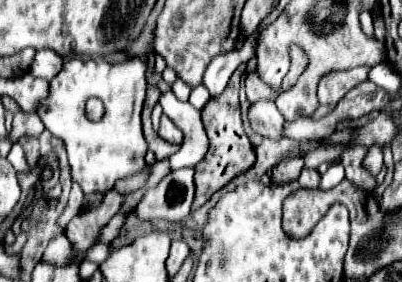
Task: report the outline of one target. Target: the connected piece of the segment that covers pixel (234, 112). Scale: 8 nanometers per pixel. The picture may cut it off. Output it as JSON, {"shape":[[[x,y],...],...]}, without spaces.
{"shape":[[[245,65],[237,67],[233,73],[229,85],[221,95],[213,95],[207,105],[201,109],[201,119],[209,137],[209,151],[203,157],[203,161],[195,167],[197,177],[197,197],[193,201],[193,211],[205,205],[215,191],[219,191],[223,185],[227,185],[233,177],[247,171],[255,163],[255,151],[241,127],[241,113],[239,113],[239,79],[245,73]]]}

